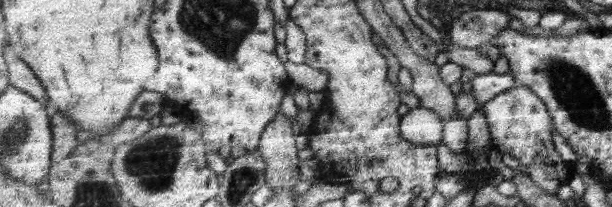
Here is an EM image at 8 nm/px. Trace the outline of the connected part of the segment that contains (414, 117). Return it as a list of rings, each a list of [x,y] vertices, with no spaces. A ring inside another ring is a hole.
[[[418,106],[402,116],[402,137],[415,144],[439,146],[444,139],[443,124],[435,111]]]

